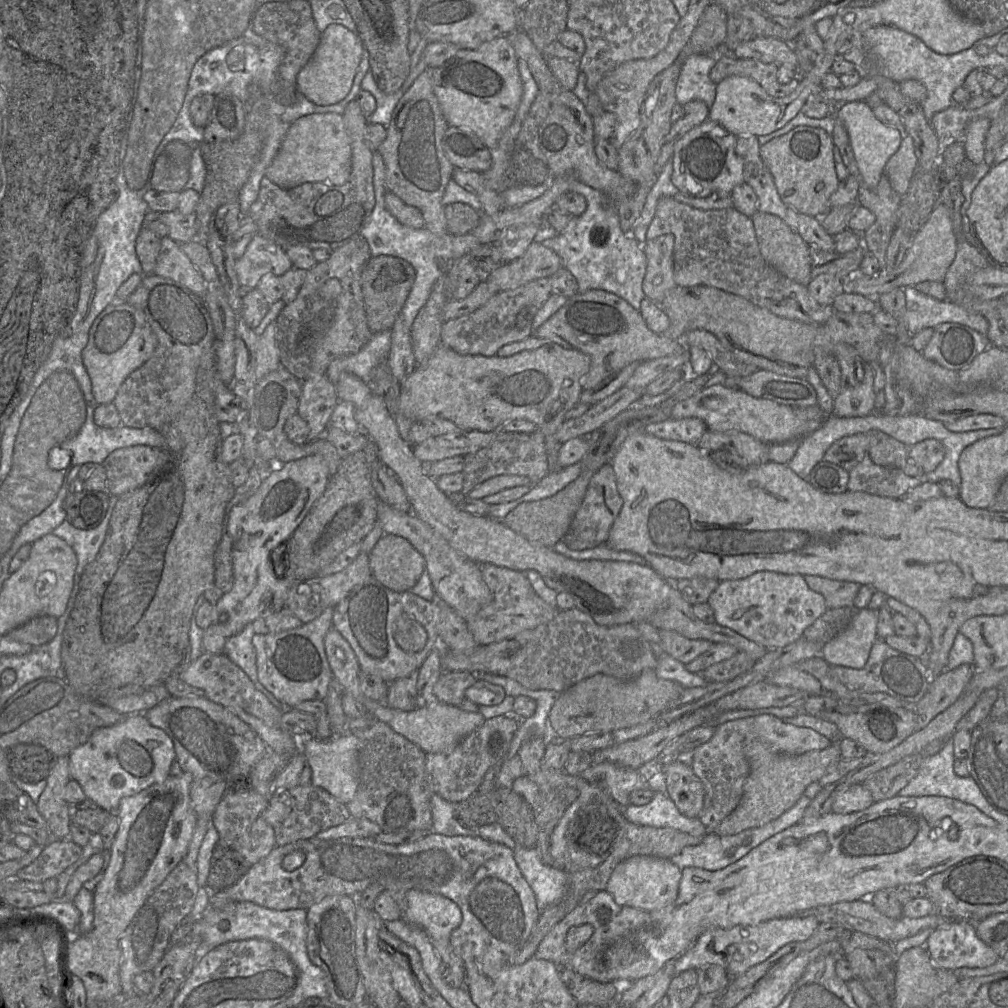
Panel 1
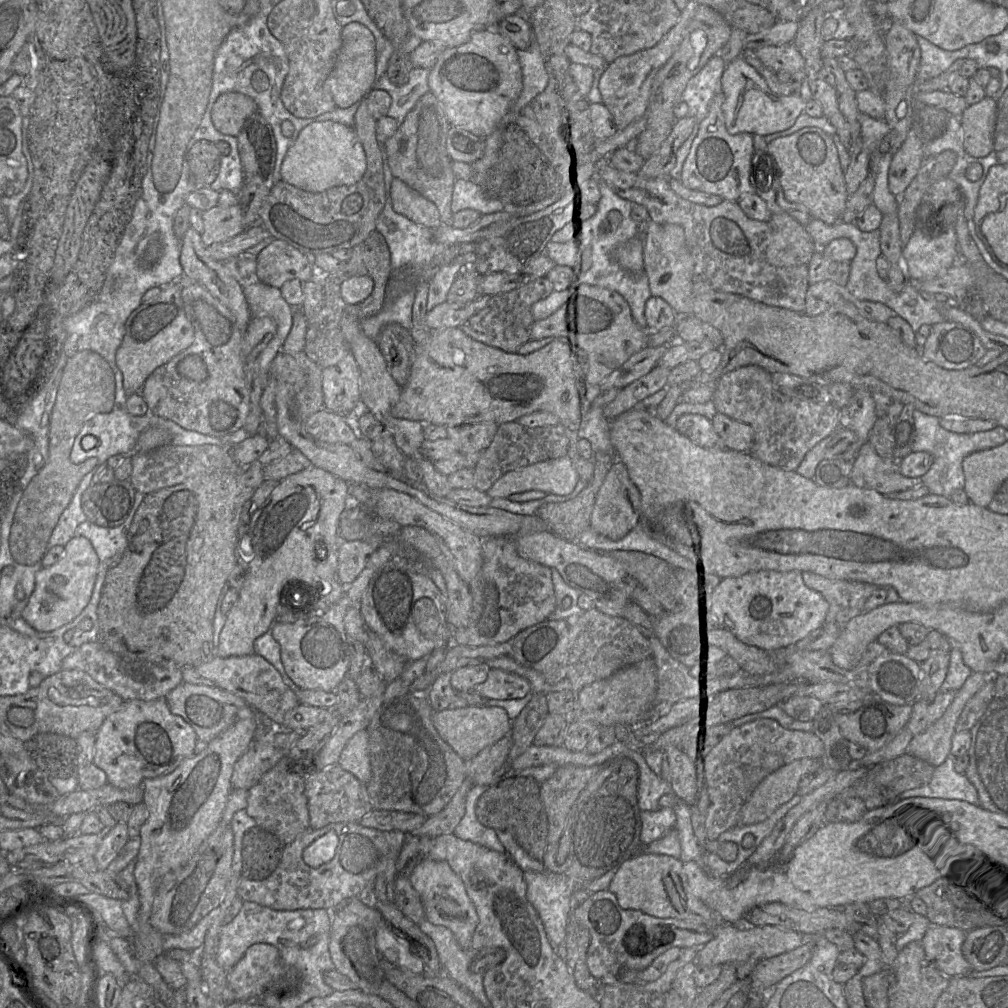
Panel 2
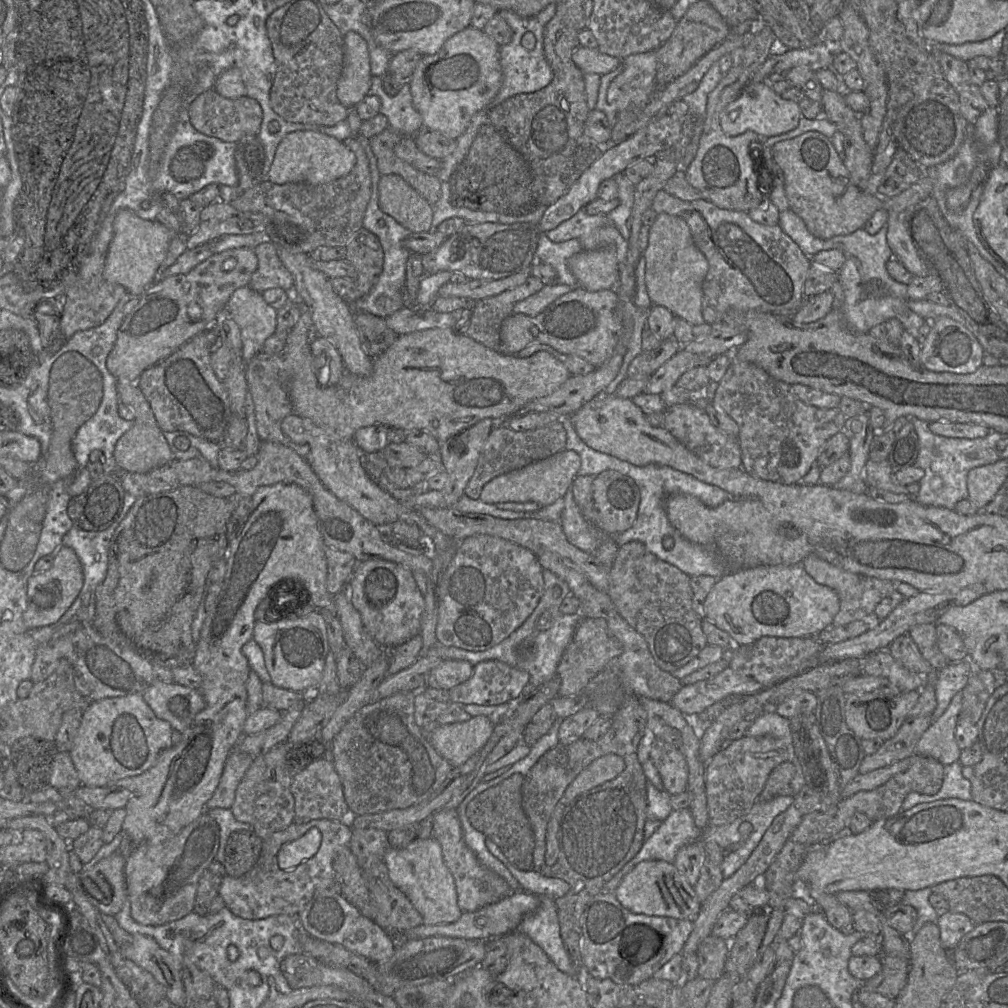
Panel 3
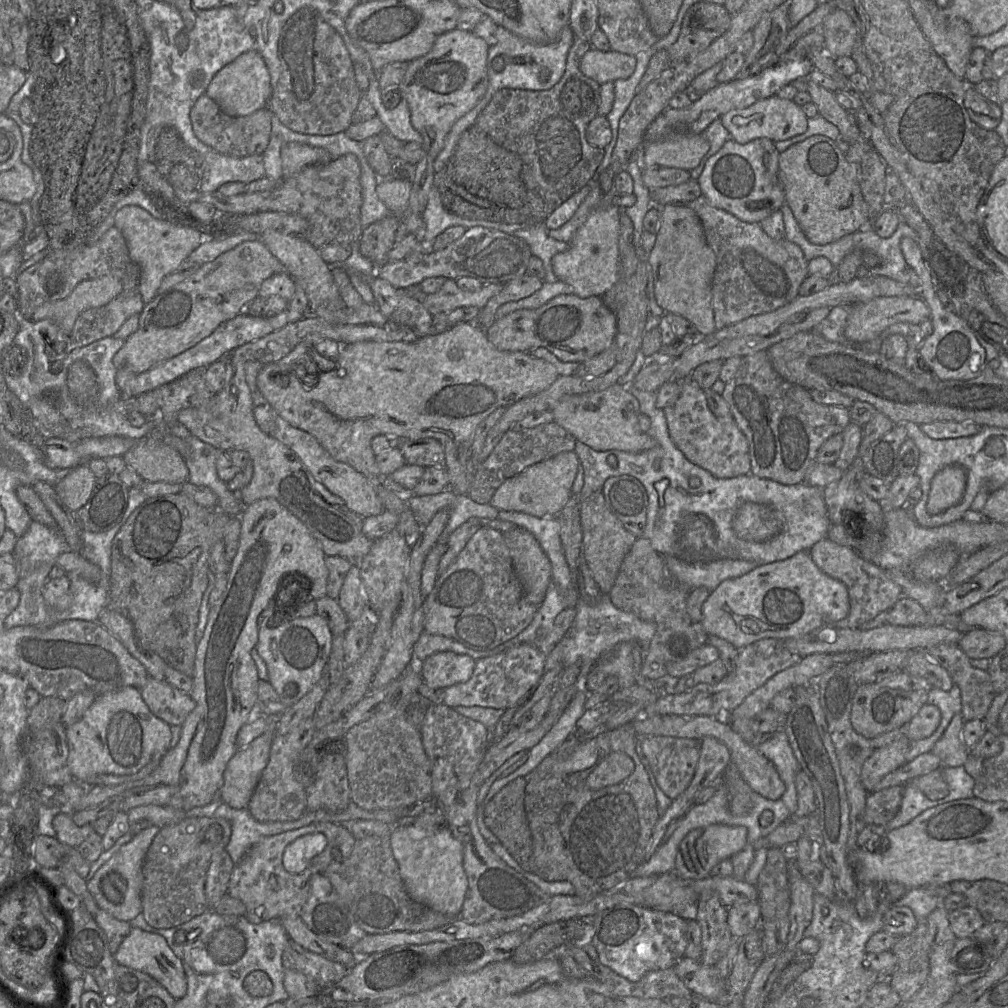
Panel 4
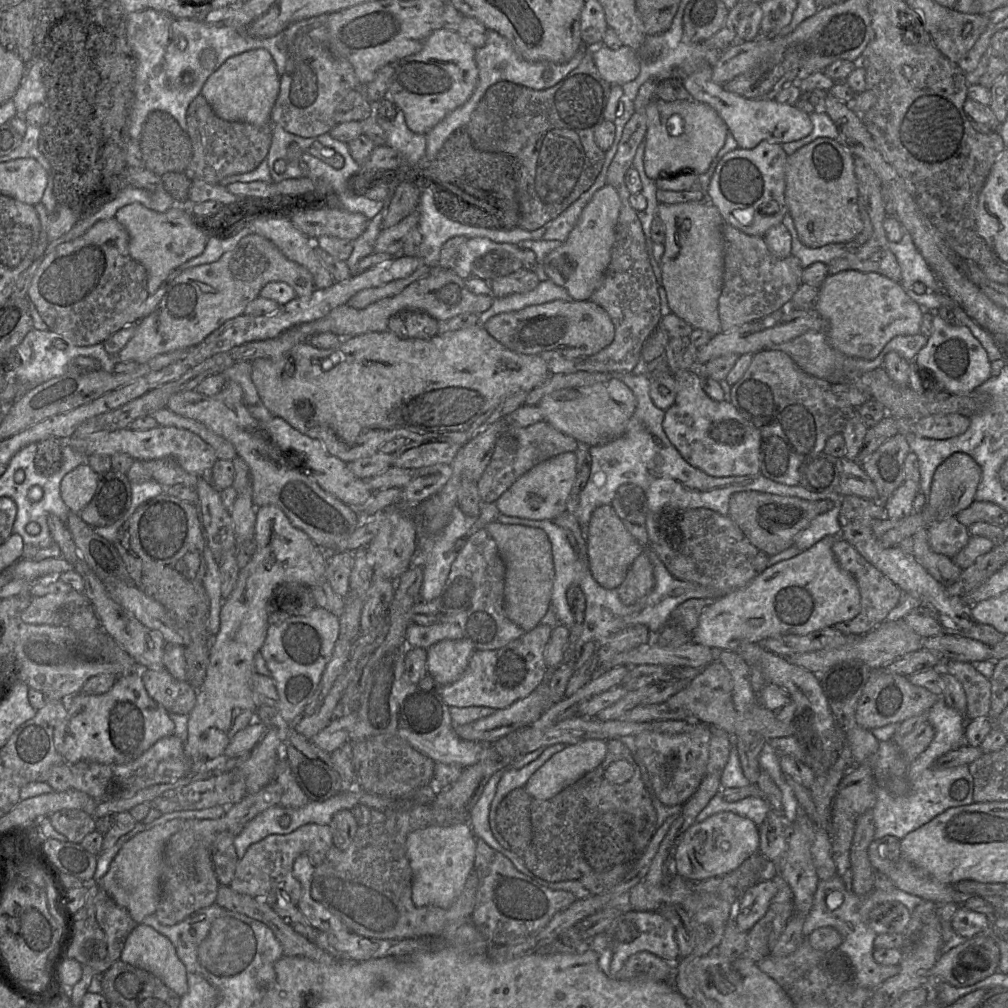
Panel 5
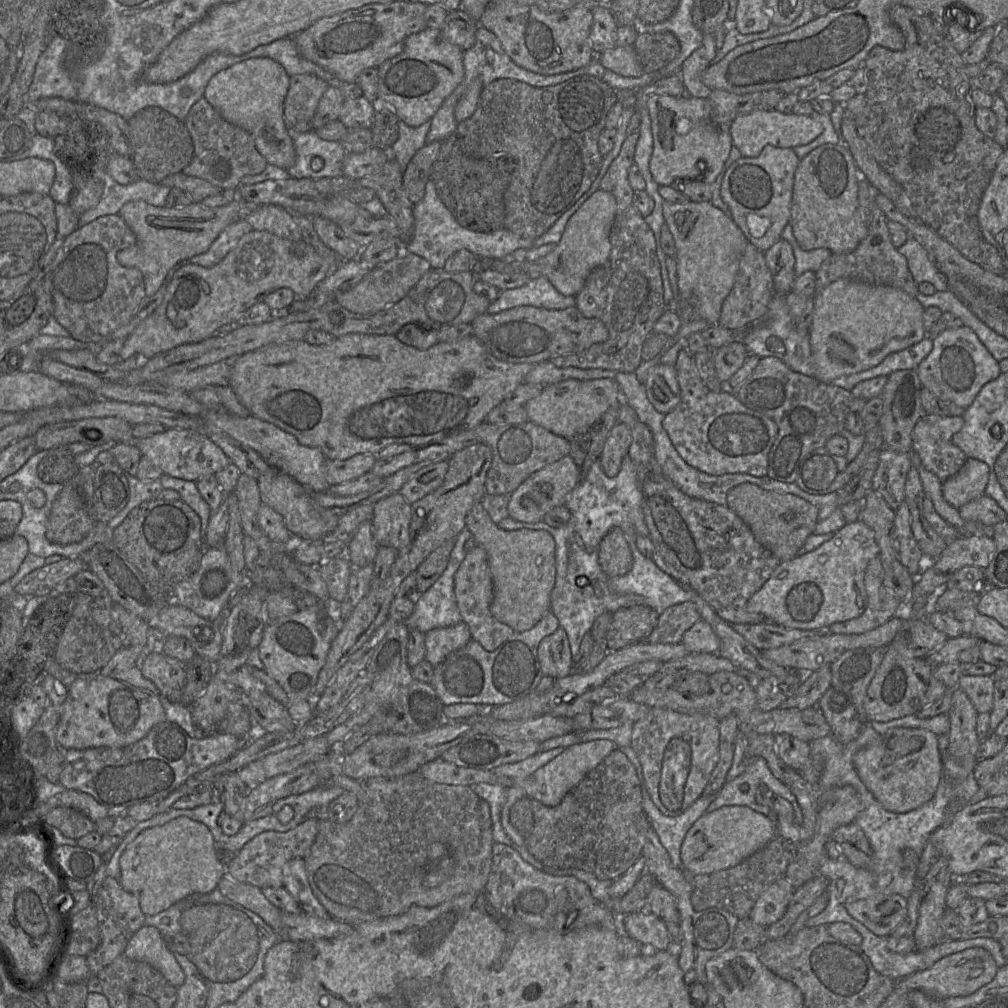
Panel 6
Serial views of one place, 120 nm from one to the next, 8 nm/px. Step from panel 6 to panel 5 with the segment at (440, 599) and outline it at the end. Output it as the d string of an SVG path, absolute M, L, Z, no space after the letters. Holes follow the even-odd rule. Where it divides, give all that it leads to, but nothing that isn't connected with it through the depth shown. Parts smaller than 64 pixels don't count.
M456 505L451 519L435 536L420 536L413 564L423 567L424 578L419 599L432 601L442 591L457 552L455 542L466 535L477 518L465 515ZM410 623L407 626L405 640L408 647L418 647L427 649L431 645L445 640L463 639L459 626L455 623L439 623L429 626Z

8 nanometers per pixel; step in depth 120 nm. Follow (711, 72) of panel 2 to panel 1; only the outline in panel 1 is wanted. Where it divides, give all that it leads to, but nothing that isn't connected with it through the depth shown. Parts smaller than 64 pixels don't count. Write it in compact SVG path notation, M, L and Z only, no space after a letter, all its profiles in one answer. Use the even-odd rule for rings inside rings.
M697 55L688 57L682 63L675 90L678 104L683 106L690 101L699 100L711 108L717 84L712 82L709 74L716 62L716 55Z

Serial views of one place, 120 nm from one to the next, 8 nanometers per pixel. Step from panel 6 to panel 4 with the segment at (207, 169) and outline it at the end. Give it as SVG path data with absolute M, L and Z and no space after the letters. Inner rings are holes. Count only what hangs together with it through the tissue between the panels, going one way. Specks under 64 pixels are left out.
M206 93L200 95L190 110L192 127L197 138L213 150L232 157L262 155L269 144L272 112L268 107L247 116L229 116Z

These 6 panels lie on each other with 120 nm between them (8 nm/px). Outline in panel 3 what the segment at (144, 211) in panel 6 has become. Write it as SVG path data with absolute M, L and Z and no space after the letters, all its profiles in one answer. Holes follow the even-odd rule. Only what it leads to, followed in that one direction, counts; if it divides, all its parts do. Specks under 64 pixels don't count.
M122 210L115 216L113 230L114 236L106 256L103 279L121 285L132 296L141 296L157 281L157 271L176 234L160 222L141 219L130 210Z

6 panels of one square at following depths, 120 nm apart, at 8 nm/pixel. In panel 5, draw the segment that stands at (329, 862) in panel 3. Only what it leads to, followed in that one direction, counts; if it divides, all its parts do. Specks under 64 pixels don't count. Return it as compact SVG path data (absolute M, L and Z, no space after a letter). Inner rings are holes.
M307 823L290 833L271 834L251 844L244 856L238 860L230 888L272 906L277 901L290 901L297 905L302 887L292 872L295 859L306 854L317 866L325 859L333 845L333 836L327 824Z

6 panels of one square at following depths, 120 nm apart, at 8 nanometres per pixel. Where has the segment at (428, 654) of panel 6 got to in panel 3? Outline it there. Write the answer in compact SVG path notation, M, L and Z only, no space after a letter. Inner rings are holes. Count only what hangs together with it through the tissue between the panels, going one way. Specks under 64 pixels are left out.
M443 660L429 674L427 686L450 691L468 681L474 671L474 666L465 660Z

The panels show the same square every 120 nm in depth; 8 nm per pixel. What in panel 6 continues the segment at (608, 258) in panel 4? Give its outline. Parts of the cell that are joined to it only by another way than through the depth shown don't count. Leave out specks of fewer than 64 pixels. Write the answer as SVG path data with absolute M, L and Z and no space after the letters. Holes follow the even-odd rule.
M598 189L575 212L555 250L535 261L516 262L510 259L496 261L488 268L506 273L536 271L547 277L551 284L565 296L576 296L584 287L591 271L603 265L611 253L610 232L617 211L615 197Z

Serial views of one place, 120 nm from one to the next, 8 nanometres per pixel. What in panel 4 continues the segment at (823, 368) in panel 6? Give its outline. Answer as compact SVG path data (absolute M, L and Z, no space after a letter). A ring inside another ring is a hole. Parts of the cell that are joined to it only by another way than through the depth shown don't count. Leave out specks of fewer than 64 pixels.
M877 297L850 306L844 335L851 344L859 346L862 343L876 339L891 325L897 323L919 325L926 319L930 319L929 307L924 300L918 297Z

